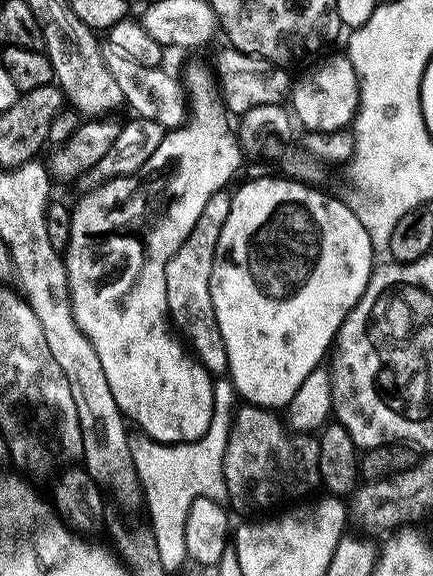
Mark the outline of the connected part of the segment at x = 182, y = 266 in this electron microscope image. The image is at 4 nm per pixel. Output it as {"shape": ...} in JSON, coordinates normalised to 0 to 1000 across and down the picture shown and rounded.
{"shape":[[[527,330],[497,335],[497,342],[469,356],[469,370],[460,370],[450,398],[432,405],[432,418],[423,418],[395,453],[386,453],[386,530],[397,566],[413,576],[434,608],[494,655],[517,653],[527,646],[529,628],[524,606],[515,599],[515,578],[506,578],[506,557],[497,557],[497,536],[487,530],[487,460],[497,453],[506,405],[515,405],[524,370],[533,370],[536,347]]]}

